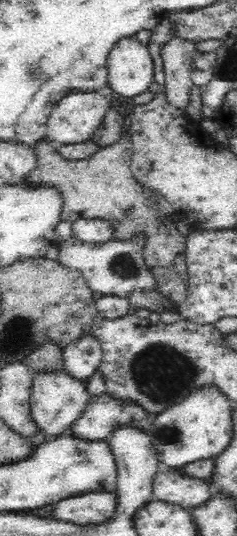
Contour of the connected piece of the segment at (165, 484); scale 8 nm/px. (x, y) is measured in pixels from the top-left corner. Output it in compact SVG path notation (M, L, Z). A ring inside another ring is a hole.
M162 466L154 478L153 494L157 501L193 509L211 499L211 487L207 479L189 477L177 467Z

